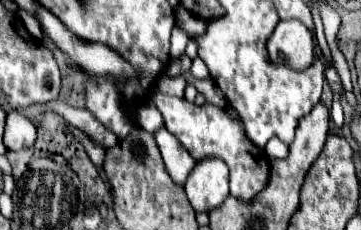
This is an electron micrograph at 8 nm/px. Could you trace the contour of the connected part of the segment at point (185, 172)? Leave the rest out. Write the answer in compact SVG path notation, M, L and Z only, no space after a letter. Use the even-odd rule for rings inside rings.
M162 127L158 133L156 133L156 145L158 149L162 151L162 159L164 159L164 165L168 169L168 175L172 181L176 181L178 185L184 187L190 171L194 169L196 161L190 157L190 153L180 145L180 141L168 133L166 127Z

